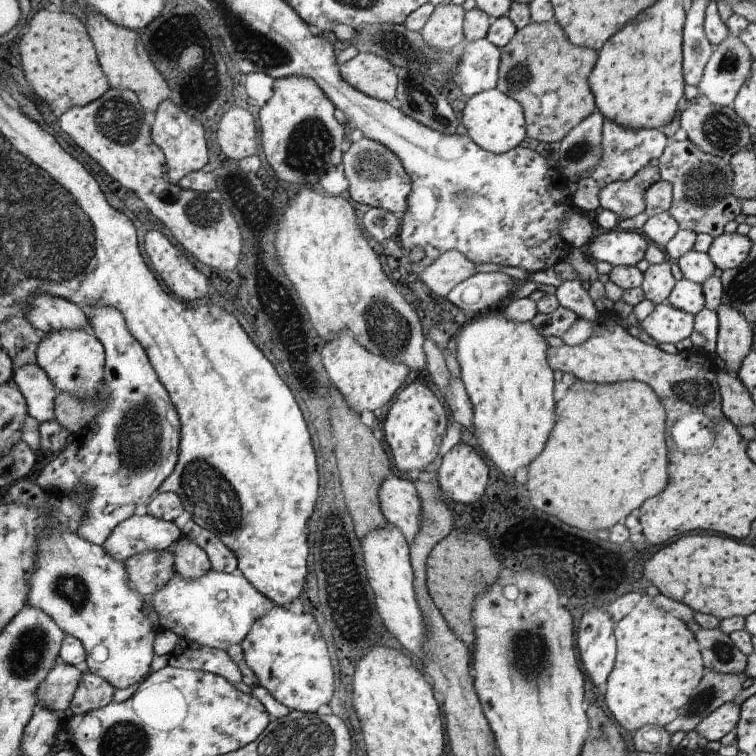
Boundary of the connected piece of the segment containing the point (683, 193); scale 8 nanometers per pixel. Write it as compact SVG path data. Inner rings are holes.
M686 139L685 141L669 140L658 161L661 180L668 181L673 186L673 199L668 211L676 219L680 229L718 237L724 233L724 226L742 212L743 201L736 198L732 190L734 172L725 158L706 154L690 139Z

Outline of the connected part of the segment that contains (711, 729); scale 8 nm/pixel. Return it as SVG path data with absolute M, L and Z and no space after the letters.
M726 702L711 712L695 730L700 737L708 741L720 741L730 730L734 729L740 716L740 706L733 702Z

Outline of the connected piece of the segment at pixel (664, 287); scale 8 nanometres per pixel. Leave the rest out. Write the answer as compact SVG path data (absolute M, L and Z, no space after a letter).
M667 258L663 263L650 265L643 272L644 280L640 287L645 292L645 298L655 305L667 301L668 295L674 288L676 280L670 271L672 262Z

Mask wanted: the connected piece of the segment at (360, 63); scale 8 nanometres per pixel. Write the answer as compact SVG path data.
M361 52L340 65L339 71L348 84L372 98L386 102L396 98L396 68L387 58Z

